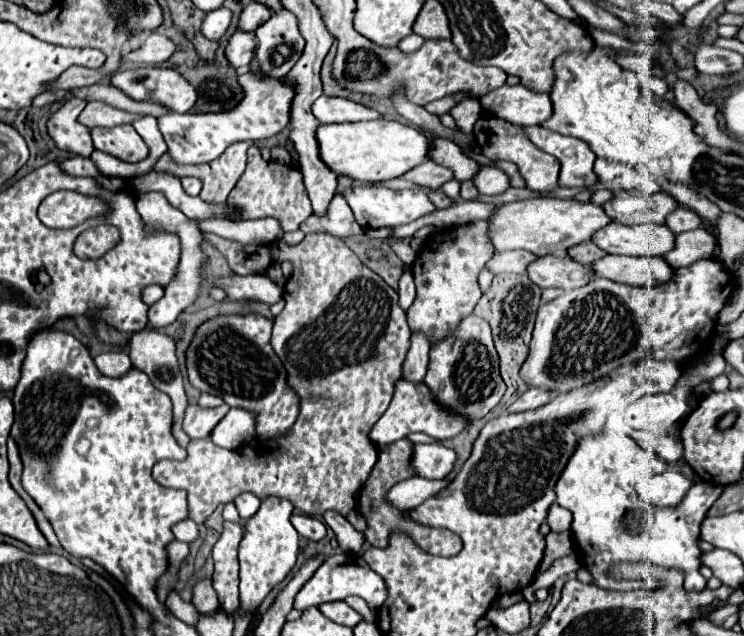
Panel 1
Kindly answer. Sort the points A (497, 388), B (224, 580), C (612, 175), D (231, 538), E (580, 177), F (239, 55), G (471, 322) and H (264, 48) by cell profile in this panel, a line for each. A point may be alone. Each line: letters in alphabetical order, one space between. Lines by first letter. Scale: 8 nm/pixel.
A G
B D
C
E
F
H

